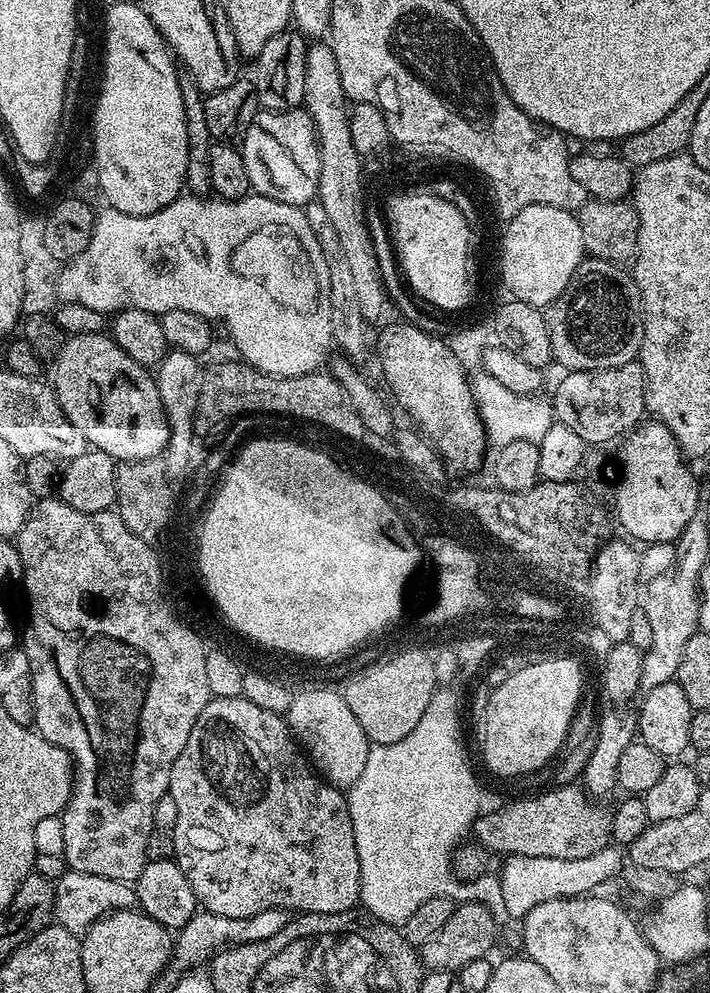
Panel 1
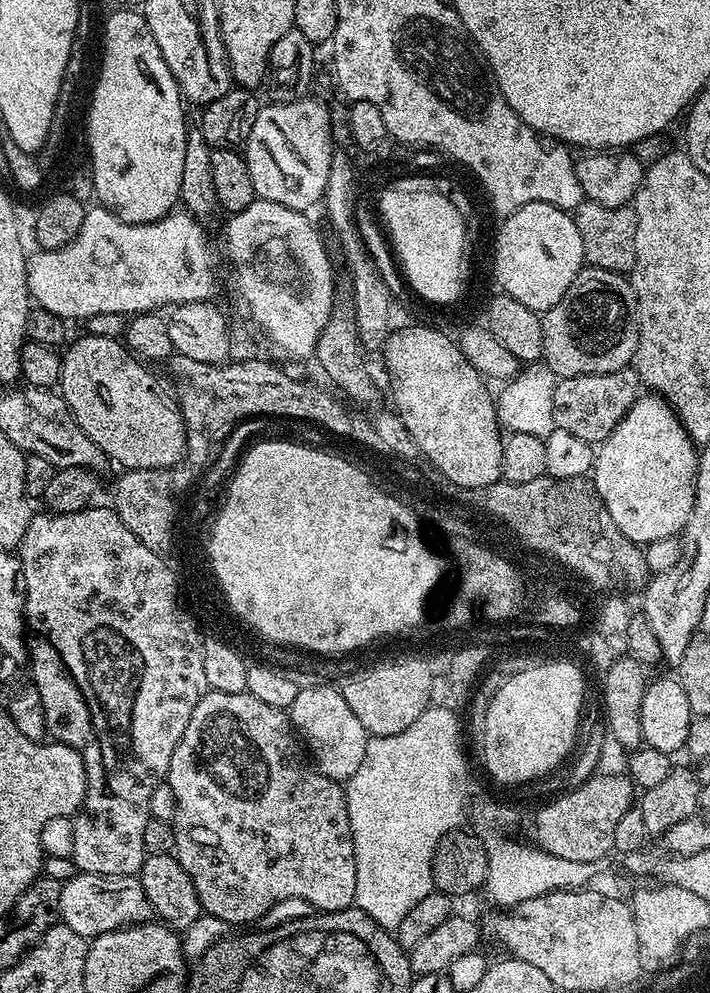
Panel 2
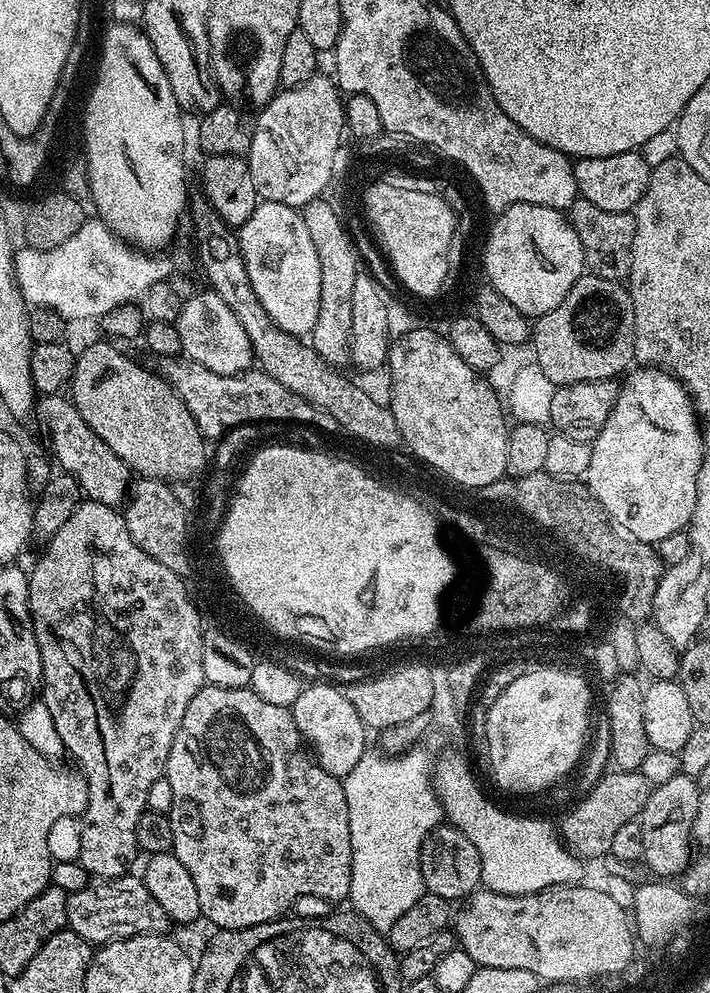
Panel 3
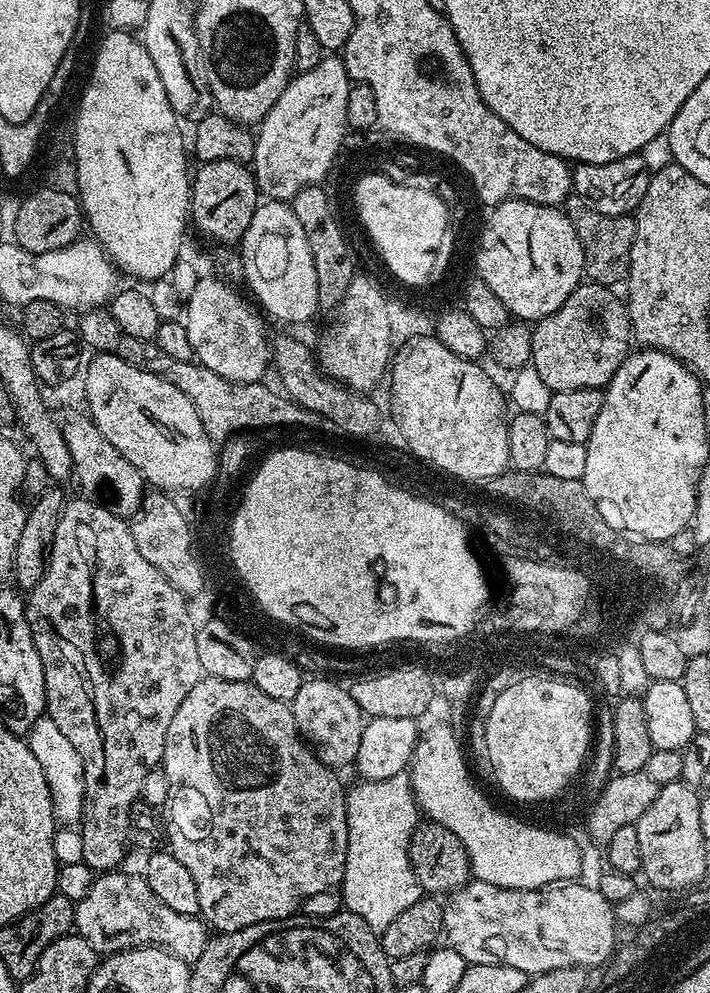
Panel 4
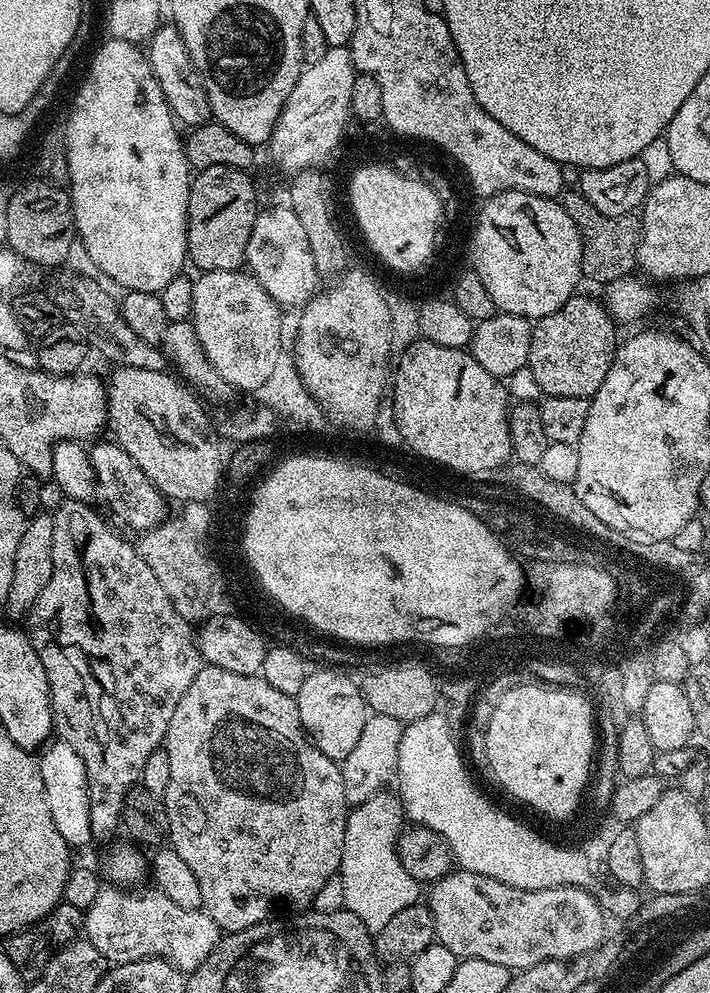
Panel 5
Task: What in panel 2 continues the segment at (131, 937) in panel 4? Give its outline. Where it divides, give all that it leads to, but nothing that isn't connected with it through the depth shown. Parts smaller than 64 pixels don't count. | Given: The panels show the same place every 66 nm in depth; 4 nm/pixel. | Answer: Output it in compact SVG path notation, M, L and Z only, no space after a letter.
M77 872L74 878L63 881L60 889L60 920L86 938L95 938L134 924L146 924L154 913L136 876L99 876Z

